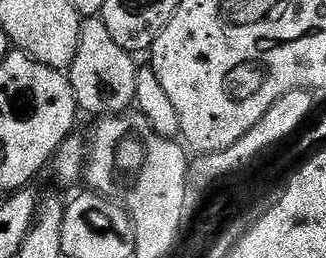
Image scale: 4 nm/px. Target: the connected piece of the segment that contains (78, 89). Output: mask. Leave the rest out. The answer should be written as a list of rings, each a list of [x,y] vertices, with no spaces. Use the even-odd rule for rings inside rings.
[[[101,16],[87,17],[80,27],[80,43],[76,51],[76,59],[70,64],[68,76],[72,83],[72,91],[78,100],[78,108],[83,114],[98,113],[97,115],[113,115],[115,113],[127,112],[134,105],[134,96],[136,95],[136,75],[139,66],[134,65],[135,58],[124,47],[116,44],[116,39],[104,27]]]

